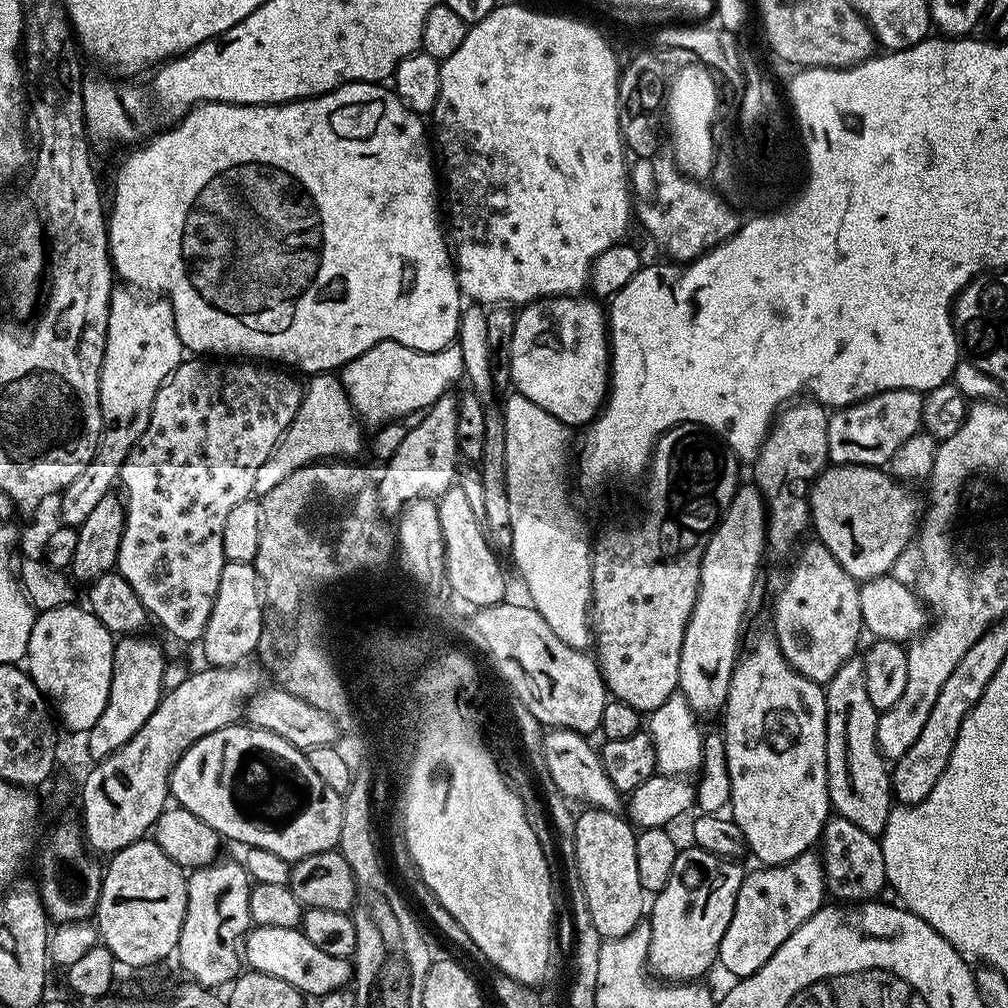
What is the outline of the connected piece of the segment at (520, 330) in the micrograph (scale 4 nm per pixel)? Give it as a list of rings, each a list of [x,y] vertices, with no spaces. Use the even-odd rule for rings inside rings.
[[[577,294],[574,296],[547,296],[545,300],[534,300],[532,303],[521,307],[516,312],[516,325],[514,326],[514,346],[512,347],[512,379],[511,383],[516,384],[515,391],[521,396],[530,398],[534,406],[542,406],[546,414],[558,418],[566,426],[580,424],[587,426],[596,419],[604,407],[604,402],[608,398],[608,385],[610,383],[610,341],[608,339],[608,318],[606,315],[605,305],[599,304],[596,300],[587,300],[587,295]]]

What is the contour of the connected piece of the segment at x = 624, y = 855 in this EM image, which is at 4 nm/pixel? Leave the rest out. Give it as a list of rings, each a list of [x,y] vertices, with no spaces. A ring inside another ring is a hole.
[[[589,807],[588,812],[580,812],[576,818],[576,858],[574,861],[574,870],[580,876],[581,890],[586,894],[586,906],[590,910],[590,918],[594,918],[594,930],[598,930],[598,934],[604,940],[613,940],[614,938],[622,938],[626,934],[630,934],[630,930],[634,930],[634,926],[638,926],[645,919],[646,916],[646,893],[642,882],[638,882],[638,858],[634,851],[636,845],[637,829],[623,815],[616,812],[607,812],[605,808]]]

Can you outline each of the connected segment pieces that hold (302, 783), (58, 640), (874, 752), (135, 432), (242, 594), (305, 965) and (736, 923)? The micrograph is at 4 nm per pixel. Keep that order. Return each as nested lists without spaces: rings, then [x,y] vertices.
[[[237,722],[226,726],[222,730],[214,730],[210,734],[206,734],[206,738],[194,742],[190,746],[190,750],[186,750],[186,754],[182,754],[182,758],[174,766],[170,796],[179,807],[190,810],[190,814],[202,818],[202,822],[206,822],[206,826],[210,826],[215,832],[219,832],[225,841],[237,840],[238,843],[242,844],[241,846],[268,850],[289,862],[301,860],[310,854],[333,851],[339,845],[340,835],[342,834],[344,796],[330,790],[330,786],[326,786],[326,782],[322,782],[322,778],[318,778],[317,772],[310,767],[307,751],[286,742],[286,738],[278,738],[278,734],[274,734],[270,730],[254,728],[247,722]]]
[[[67,604],[37,615],[27,643],[29,676],[55,706],[61,723],[80,734],[91,729],[109,701],[113,678],[115,637],[103,626],[95,611]]]
[[[859,655],[850,657],[824,688],[826,698],[826,770],[828,771],[828,799],[835,815],[845,816],[858,830],[879,837],[894,807],[892,778],[889,765],[878,746],[878,709],[870,702],[866,691],[866,670]]]
[[[113,287],[106,350],[100,371],[100,409],[104,419],[104,430],[100,434],[100,444],[96,448],[94,458],[86,466],[86,470],[82,470],[82,474],[78,474],[78,478],[70,482],[70,486],[65,488],[59,497],[60,516],[64,519],[61,521],[65,525],[79,526],[82,522],[86,522],[94,506],[98,506],[98,502],[102,502],[102,498],[106,498],[117,487],[120,471],[130,450],[136,445],[138,438],[142,438],[150,422],[150,410],[154,406],[154,398],[158,390],[168,381],[168,375],[182,362],[185,352],[186,349],[178,338],[174,310],[167,299],[145,298],[127,287]]]
[[[225,563],[210,622],[202,637],[204,656],[213,668],[235,668],[243,665],[248,655],[255,653],[266,631],[266,608],[262,603],[262,585],[253,563]]]
[[[253,927],[244,938],[242,960],[251,971],[282,978],[282,982],[290,982],[290,986],[294,986],[308,998],[319,998],[347,989],[354,980],[354,964],[351,959],[334,958],[334,954],[318,950],[318,946],[314,946],[314,942],[310,942],[310,938],[306,938],[299,927]]]
[[[815,851],[803,852],[785,864],[757,867],[757,872],[749,871],[738,890],[730,926],[722,934],[719,967],[724,967],[732,978],[743,978],[754,974],[772,955],[826,903],[824,887],[824,865]]]

